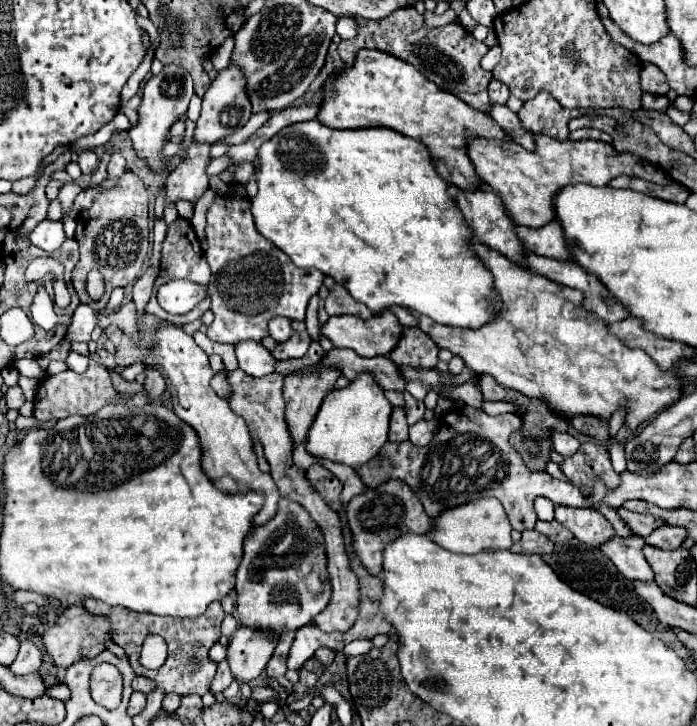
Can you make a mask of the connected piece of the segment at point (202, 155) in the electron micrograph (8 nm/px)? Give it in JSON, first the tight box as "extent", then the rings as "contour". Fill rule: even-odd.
{"extent":[166,138,210,202],"contour":[[[192,138],[190,146],[186,148],[186,158],[168,174],[166,180],[166,202],[176,202],[178,198],[196,202],[208,190],[206,166],[210,162],[210,146],[198,144]]]}

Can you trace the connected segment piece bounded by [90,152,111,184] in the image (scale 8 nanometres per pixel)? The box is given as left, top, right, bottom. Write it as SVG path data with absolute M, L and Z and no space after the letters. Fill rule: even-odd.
M106 152L102 156L100 159L100 164L98 164L98 168L96 168L96 170L94 170L94 174L90 176L90 184L100 184L100 182L102 182L102 180L107 177L107 165L110 157L110 152Z

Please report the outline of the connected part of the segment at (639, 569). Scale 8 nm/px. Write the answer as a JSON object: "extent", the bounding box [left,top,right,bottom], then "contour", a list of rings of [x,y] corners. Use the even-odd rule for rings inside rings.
{"extent":[600,536,652,580],"contour":[[[612,536],[600,550],[614,562],[622,576],[630,580],[652,580],[652,570],[642,554],[644,544],[640,536]]]}

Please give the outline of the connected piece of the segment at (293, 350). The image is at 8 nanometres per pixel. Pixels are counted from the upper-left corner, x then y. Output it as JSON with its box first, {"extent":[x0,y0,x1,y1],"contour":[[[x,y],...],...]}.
{"extent":[272,332,312,360],"contour":[[[292,332],[290,340],[278,344],[278,348],[272,352],[278,360],[288,360],[288,358],[302,358],[308,348],[310,348],[312,338],[308,336],[308,332]]]}

